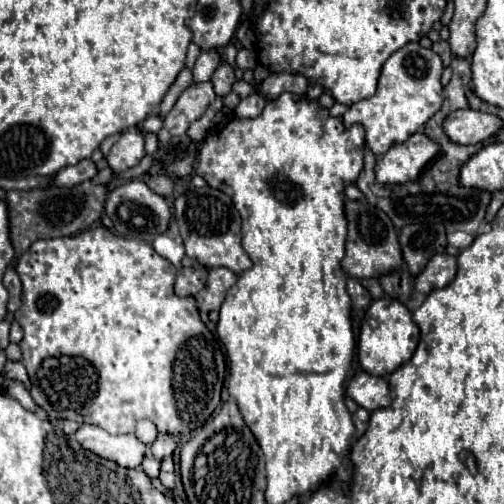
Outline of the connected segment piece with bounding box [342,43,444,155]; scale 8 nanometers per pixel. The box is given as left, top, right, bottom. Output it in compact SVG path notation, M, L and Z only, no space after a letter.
M408 43L388 57L378 79L378 91L354 105L342 117L344 127L360 123L366 133L366 145L374 155L384 155L394 143L406 141L418 133L426 121L442 107L442 61L432 49L424 49L420 43Z

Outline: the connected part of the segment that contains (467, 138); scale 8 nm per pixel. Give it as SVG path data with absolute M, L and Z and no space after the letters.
M474 109L452 111L442 123L442 129L448 135L448 139L458 145L482 143L496 135L500 127L502 121L496 115L488 115Z

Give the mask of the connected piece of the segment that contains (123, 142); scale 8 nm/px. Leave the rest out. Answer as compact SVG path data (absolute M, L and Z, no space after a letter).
M122 133L120 139L112 145L108 157L106 157L106 163L112 171L120 173L120 171L126 171L134 165L140 163L140 159L146 155L144 151L144 137L140 133Z

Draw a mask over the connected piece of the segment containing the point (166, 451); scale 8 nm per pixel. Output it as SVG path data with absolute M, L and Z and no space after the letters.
M158 433L156 441L154 441L154 445L152 445L154 455L160 457L160 459L166 457L166 455L172 455L172 453L174 453L174 447L176 447L176 443L172 441L172 437L170 437L168 433Z

